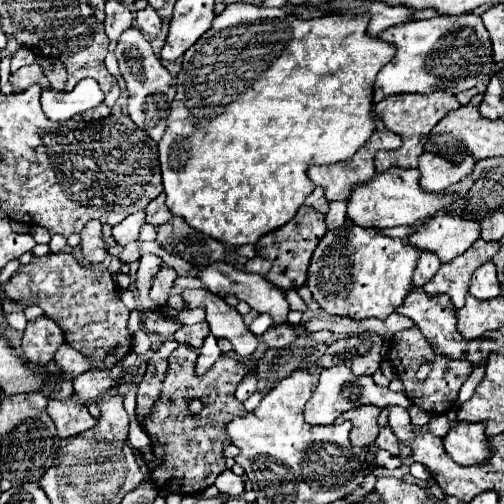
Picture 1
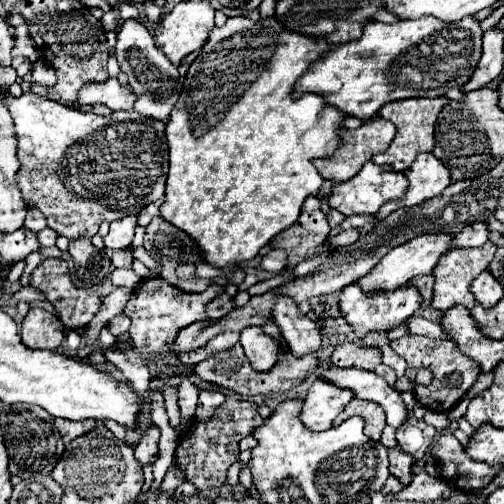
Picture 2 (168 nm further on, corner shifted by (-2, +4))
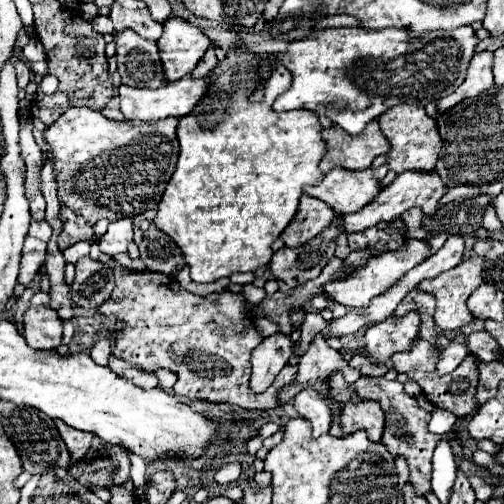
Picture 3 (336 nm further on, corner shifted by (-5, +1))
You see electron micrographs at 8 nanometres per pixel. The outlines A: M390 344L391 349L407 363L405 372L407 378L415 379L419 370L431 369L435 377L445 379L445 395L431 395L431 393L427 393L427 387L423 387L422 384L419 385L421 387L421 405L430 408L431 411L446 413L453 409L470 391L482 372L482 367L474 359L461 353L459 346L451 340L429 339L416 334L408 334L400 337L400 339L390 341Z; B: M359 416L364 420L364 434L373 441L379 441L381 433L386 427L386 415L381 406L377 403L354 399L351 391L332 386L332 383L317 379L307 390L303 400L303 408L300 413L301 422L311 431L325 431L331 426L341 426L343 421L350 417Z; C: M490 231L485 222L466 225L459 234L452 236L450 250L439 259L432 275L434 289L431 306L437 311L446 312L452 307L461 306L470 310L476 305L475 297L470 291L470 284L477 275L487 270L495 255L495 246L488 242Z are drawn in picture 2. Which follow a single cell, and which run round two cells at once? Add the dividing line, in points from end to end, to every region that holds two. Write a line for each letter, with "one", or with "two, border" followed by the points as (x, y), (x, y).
A: one
B: two, border (352, 397), (332, 420), (332, 425)
C: two, border (488, 242), (480, 246), (453, 248), (450, 250)

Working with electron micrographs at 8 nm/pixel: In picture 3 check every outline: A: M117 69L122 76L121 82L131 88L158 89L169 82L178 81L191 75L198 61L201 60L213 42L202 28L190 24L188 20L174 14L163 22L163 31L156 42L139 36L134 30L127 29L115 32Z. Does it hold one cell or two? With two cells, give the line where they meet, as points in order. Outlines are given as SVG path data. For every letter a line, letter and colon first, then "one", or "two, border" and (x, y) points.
A: two, border (156, 42), (164, 76), (169, 81)

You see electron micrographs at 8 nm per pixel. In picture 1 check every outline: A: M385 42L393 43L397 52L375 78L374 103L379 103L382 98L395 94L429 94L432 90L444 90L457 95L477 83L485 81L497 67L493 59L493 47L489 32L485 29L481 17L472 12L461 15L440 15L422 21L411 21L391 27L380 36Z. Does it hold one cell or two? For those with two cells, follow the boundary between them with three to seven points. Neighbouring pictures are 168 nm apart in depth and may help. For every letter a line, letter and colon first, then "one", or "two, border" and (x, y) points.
A: one

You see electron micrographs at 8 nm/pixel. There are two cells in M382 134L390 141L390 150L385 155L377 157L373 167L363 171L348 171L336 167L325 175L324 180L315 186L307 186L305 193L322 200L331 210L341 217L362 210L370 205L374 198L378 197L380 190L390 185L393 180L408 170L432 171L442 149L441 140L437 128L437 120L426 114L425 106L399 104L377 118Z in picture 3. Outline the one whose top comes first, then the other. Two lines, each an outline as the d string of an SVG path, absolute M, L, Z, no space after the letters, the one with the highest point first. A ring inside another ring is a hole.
M399 104L388 110L377 118L382 134L390 141L390 150L385 155L377 157L373 167L379 167L382 163L388 165L388 173L381 181L381 188L390 185L393 180L408 170L432 171L438 158L438 153L442 149L441 140L437 128L437 120L426 114L425 106Z
M388 165L370 167L363 171L348 171L336 167L315 186L307 186L305 193L322 200L341 217L362 210L378 197L381 181L388 173Z

